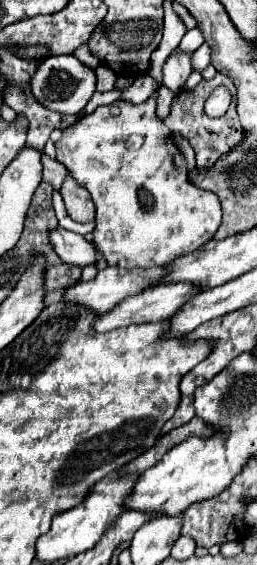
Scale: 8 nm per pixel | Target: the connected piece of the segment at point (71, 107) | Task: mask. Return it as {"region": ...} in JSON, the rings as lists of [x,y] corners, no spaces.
{"region":[[[51,56],[39,64],[35,74],[31,76],[31,90],[37,102],[41,102],[45,108],[57,110],[61,114],[79,114],[85,104],[91,100],[95,92],[95,74],[83,66],[75,56]]]}

